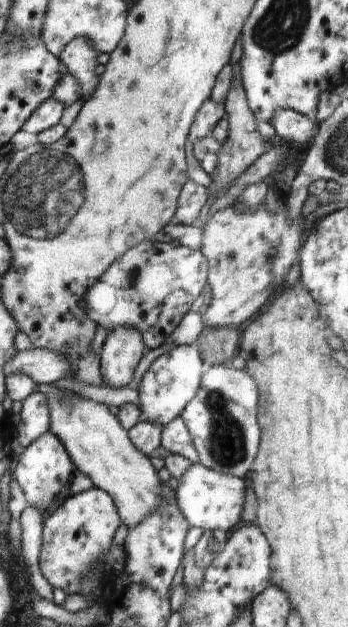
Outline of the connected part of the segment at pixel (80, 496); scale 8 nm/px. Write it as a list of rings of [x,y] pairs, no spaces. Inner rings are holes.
[[[93,487],[89,491],[72,494],[57,507],[49,518],[45,518],[39,564],[41,574],[52,589],[62,589],[67,596],[80,593],[91,569],[104,560],[105,551],[113,545],[115,532],[119,528],[120,511],[115,499],[103,489]]]

